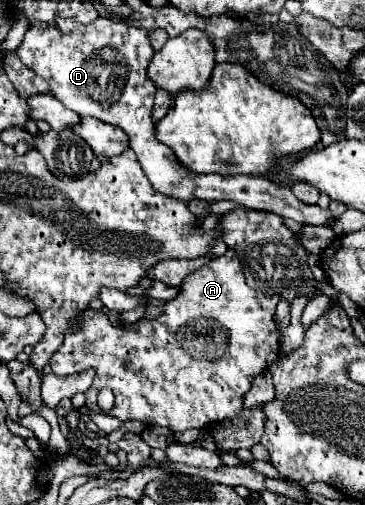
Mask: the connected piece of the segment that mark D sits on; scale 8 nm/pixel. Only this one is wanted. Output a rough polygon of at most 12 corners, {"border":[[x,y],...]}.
{"border":[[32,22],[16,56],[80,116],[122,128],[150,184],[332,222],[264,176],[198,174],[156,140],[148,32]]}

